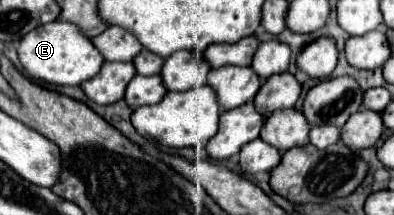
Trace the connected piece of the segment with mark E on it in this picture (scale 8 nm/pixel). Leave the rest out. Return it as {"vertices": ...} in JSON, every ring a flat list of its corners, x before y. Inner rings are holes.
{"vertices":[[60,19,28,33,20,41,18,57,32,77,52,85,80,85,92,79,104,65,104,55,94,47,92,39,86,37,78,25]]}

